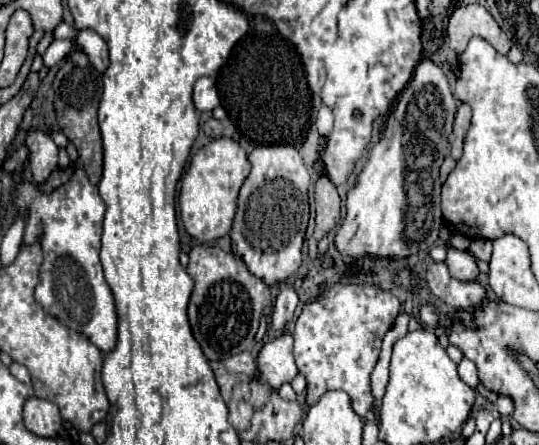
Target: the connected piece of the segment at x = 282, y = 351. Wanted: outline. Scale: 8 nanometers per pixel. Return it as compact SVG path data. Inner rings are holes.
M286 331L278 333L276 339L270 339L260 349L256 361L256 379L270 389L278 391L284 383L290 383L298 375L298 367L292 355L294 337Z

